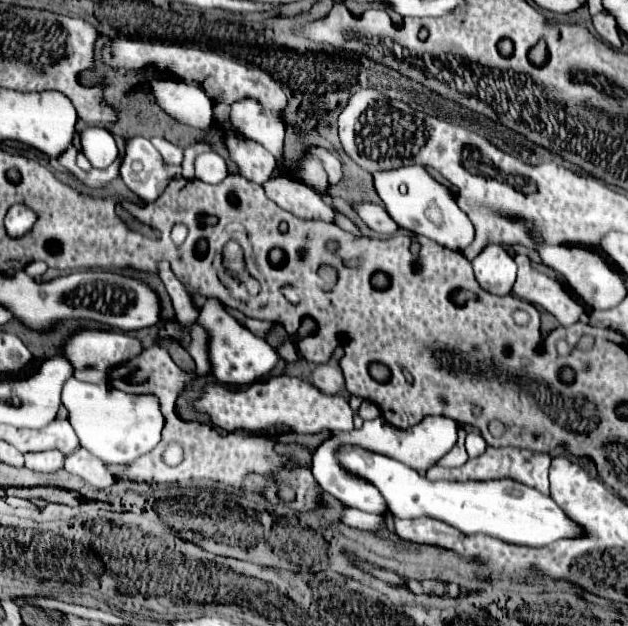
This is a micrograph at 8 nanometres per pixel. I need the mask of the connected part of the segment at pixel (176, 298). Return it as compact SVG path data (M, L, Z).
M162 261L158 265L159 277L163 281L175 310L175 319L183 327L182 345L190 342L189 326L196 321L199 310L195 308L190 296L185 291L183 285L175 277L170 264Z

